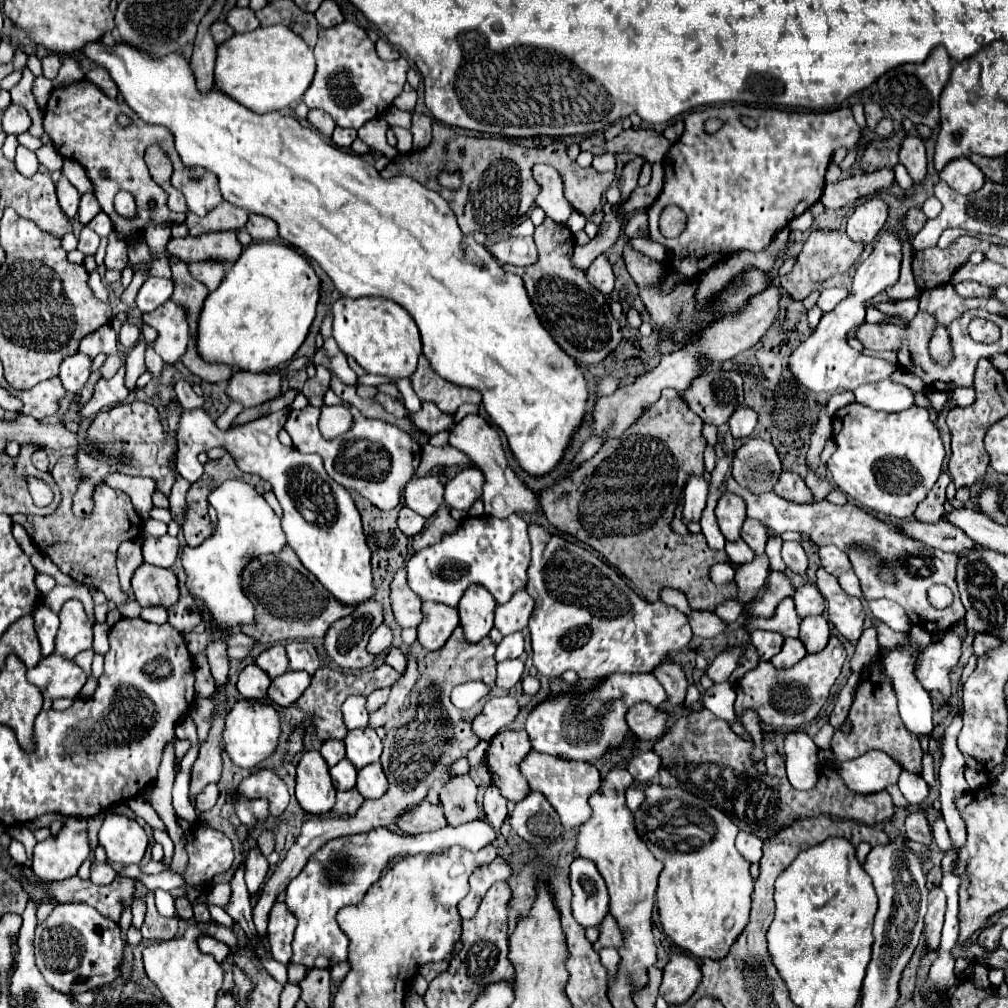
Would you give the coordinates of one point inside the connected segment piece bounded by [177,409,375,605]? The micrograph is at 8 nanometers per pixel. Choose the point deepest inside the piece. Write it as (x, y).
(322, 524)

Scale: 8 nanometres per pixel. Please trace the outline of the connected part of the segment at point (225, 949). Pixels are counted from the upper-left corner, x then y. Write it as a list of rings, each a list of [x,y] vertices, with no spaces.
[[[201,935],[197,942],[201,952],[212,955],[218,963],[230,954],[229,947],[213,937]]]

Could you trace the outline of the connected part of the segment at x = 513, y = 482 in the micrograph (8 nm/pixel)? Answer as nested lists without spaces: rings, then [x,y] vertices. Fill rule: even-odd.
[[[467,415],[463,417],[451,431],[449,431],[449,445],[455,449],[467,453],[473,461],[475,467],[479,467],[485,475],[485,485],[483,485],[483,503],[485,503],[485,515],[497,517],[497,519],[507,519],[511,513],[537,513],[539,503],[537,497],[523,485],[523,481],[513,473],[509,467],[499,431],[491,427],[481,415]]]

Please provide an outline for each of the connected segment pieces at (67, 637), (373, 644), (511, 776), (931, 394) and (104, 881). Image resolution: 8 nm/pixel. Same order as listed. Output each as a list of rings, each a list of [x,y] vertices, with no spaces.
[[[69,599],[59,611],[59,631],[55,637],[55,653],[73,659],[77,653],[91,649],[93,643],[93,629],[83,611],[81,601]]]
[[[387,625],[377,627],[375,633],[373,633],[371,639],[369,639],[369,645],[367,645],[369,653],[373,653],[373,655],[385,653],[385,651],[391,647],[391,639],[393,639],[393,637],[391,637],[391,631],[389,631]]]
[[[501,731],[489,743],[489,749],[487,749],[489,771],[493,773],[493,779],[497,775],[495,785],[499,787],[501,795],[507,797],[507,799],[511,799],[511,801],[521,801],[531,791],[529,785],[527,785],[527,779],[519,771],[519,763],[525,759],[525,755],[529,751],[531,751],[531,743],[529,743],[529,737],[527,737],[525,731]]]
[[[927,389],[927,391],[925,391],[925,395],[927,395],[927,399],[931,401],[931,405],[933,405],[935,413],[937,413],[937,415],[941,415],[941,411],[943,411],[944,405],[947,403],[949,398],[948,393],[935,391],[935,389]]]
[[[99,861],[91,863],[91,881],[95,885],[109,885],[115,879],[115,875],[117,873],[109,863],[99,863]]]

